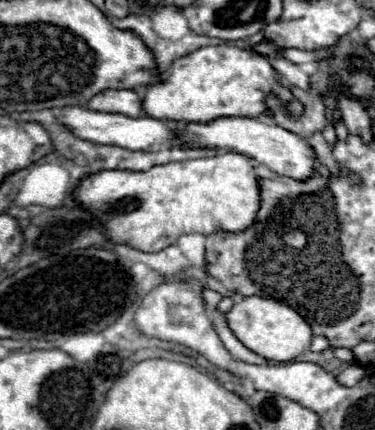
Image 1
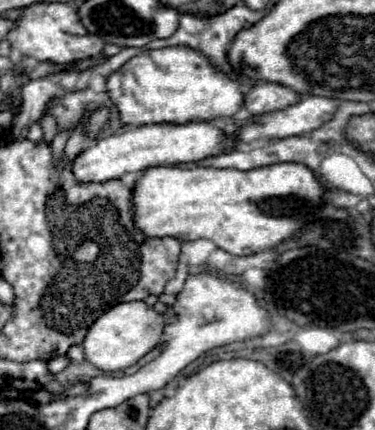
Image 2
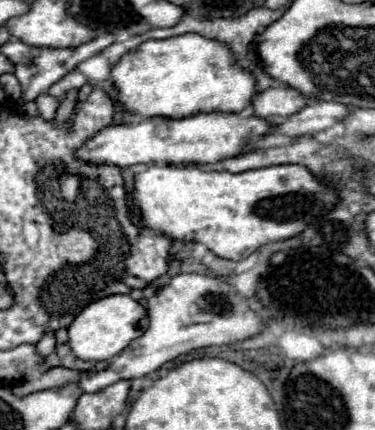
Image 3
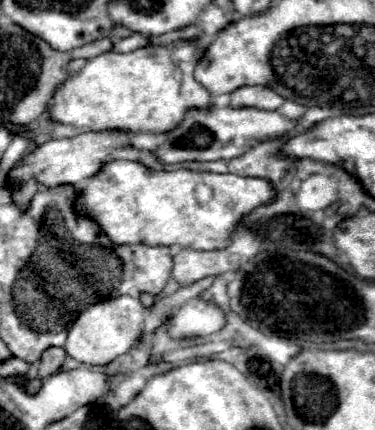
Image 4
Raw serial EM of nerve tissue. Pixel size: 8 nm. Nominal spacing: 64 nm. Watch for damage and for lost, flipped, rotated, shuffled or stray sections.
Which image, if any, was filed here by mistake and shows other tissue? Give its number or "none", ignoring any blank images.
none

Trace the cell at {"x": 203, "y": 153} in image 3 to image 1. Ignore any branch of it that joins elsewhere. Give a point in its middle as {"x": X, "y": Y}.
{"x": 284, "y": 152}

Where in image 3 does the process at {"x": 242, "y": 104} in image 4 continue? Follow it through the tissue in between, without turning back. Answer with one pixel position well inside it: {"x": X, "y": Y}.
{"x": 276, "y": 102}

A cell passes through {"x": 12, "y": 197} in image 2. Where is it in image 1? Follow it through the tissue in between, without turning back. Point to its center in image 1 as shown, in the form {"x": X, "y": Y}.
{"x": 322, "y": 250}

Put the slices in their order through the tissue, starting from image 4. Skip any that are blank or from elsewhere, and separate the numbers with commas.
4, 1, 2, 3

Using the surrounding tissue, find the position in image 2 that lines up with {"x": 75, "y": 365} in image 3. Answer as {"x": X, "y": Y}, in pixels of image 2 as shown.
{"x": 94, "y": 375}

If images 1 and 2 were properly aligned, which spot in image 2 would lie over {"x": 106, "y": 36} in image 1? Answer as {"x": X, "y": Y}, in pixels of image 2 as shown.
{"x": 267, "y": 29}

